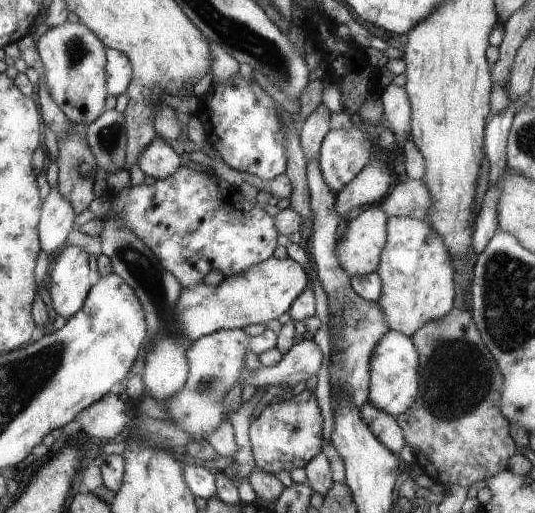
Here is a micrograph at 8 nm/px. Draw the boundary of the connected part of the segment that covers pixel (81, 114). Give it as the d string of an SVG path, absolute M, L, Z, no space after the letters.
M65 21L61 26L48 28L47 32L37 40L37 52L45 66L45 86L49 94L60 104L61 110L71 123L79 129L88 129L104 113L107 100L107 47L98 35L93 34L82 22Z

